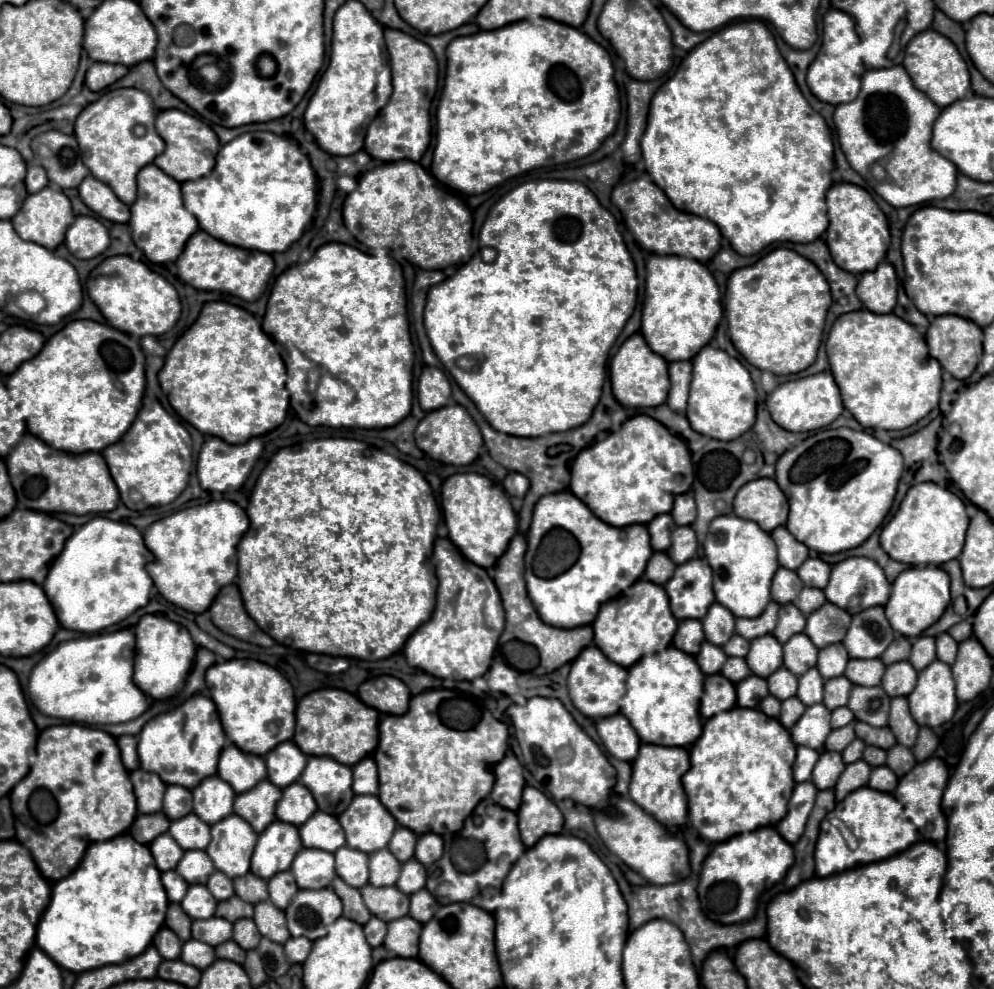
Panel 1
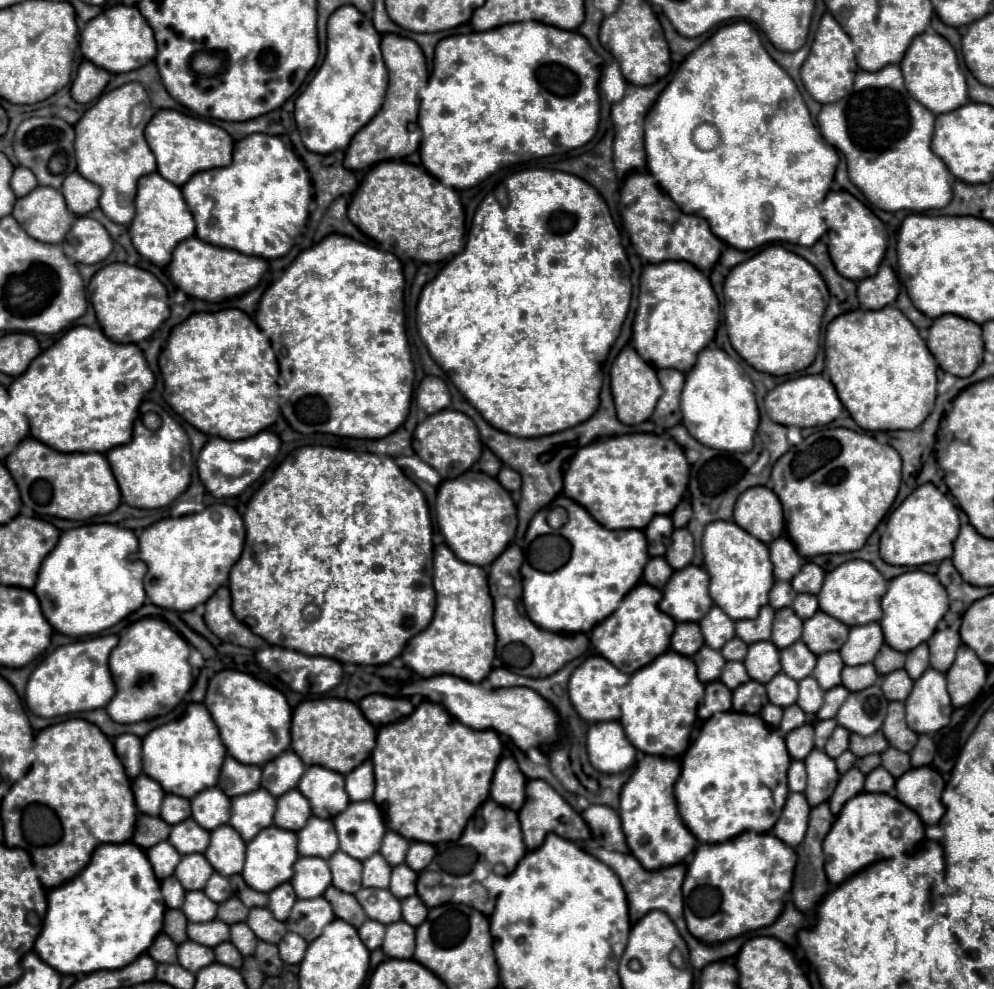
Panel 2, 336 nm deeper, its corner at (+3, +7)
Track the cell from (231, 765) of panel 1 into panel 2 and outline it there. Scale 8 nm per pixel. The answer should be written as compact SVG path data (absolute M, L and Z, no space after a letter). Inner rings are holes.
M227 757L217 785L223 793L227 793L227 797L251 793L261 787L261 769L257 765L243 765L233 757Z

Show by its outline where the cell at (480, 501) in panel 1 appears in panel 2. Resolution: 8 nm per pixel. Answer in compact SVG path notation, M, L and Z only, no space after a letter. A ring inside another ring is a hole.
M467 471L455 479L447 479L439 485L437 491L437 525L445 537L445 543L451 551L471 565L485 567L503 553L503 549L511 543L517 529L517 511L515 503L497 479L481 473Z

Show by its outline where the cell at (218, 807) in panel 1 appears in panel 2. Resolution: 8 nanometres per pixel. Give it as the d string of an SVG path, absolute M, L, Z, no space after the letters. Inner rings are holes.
M211 787L191 799L191 811L195 821L199 821L203 829L211 831L229 821L231 801L219 787Z

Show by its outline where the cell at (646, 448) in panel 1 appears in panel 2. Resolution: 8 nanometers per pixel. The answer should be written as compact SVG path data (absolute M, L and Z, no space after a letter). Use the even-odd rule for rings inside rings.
M635 433L635 435L619 435L619 437L607 437L601 441L595 441L583 449L579 449L575 453L575 457L569 463L569 469L565 473L565 487L563 487L563 495L567 491L567 497L571 497L573 501L577 501L579 505L583 505L587 509L587 513L591 513L591 517L595 517L595 521L599 521L603 527L607 529L639 529L643 531L647 527L647 523L651 521L651 517L655 515L671 515L673 509L677 507L677 503L681 501L685 489L687 489L687 481L689 481L689 463L685 459L683 449L673 441L673 439L663 439L659 435L649 435L649 433Z

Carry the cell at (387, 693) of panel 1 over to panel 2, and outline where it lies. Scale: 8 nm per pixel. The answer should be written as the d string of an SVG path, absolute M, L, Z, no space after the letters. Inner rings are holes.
M381 693L363 697L359 707L363 709L363 715L367 717L367 721L371 721L371 725L375 727L387 725L391 721L401 721L403 717L409 717L415 709L409 699L403 699L403 697L395 699Z

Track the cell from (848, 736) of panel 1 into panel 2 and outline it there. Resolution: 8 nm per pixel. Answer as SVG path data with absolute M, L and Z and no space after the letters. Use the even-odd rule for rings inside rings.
M839 725L839 727L833 731L833 735L829 737L829 741L827 741L827 745L825 745L825 753L827 753L831 759L837 759L837 757L849 747L849 737L851 737L851 733Z

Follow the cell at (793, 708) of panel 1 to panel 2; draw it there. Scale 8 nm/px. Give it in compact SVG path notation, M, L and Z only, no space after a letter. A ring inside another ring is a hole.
M791 705L783 713L783 721L781 721L781 727L779 729L783 733L789 733L791 729L797 729L799 725L805 725L805 721L807 721L807 715L797 705Z

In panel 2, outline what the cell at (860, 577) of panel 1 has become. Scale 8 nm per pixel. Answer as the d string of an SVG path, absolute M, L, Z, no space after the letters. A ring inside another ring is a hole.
M853 559L825 575L825 583L817 599L819 599L819 609L823 609L823 613L831 613L831 617L839 617L839 621L843 621L847 627L855 627L881 619L883 611L879 601L885 591L887 591L885 577L869 561Z

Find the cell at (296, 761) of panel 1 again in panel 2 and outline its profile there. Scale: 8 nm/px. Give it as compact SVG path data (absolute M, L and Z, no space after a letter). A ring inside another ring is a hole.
M287 749L279 757L263 765L261 785L273 797L281 797L283 793L287 793L287 789L295 789L299 785L299 777L303 775L303 771L303 761L299 761L299 757L291 749Z

